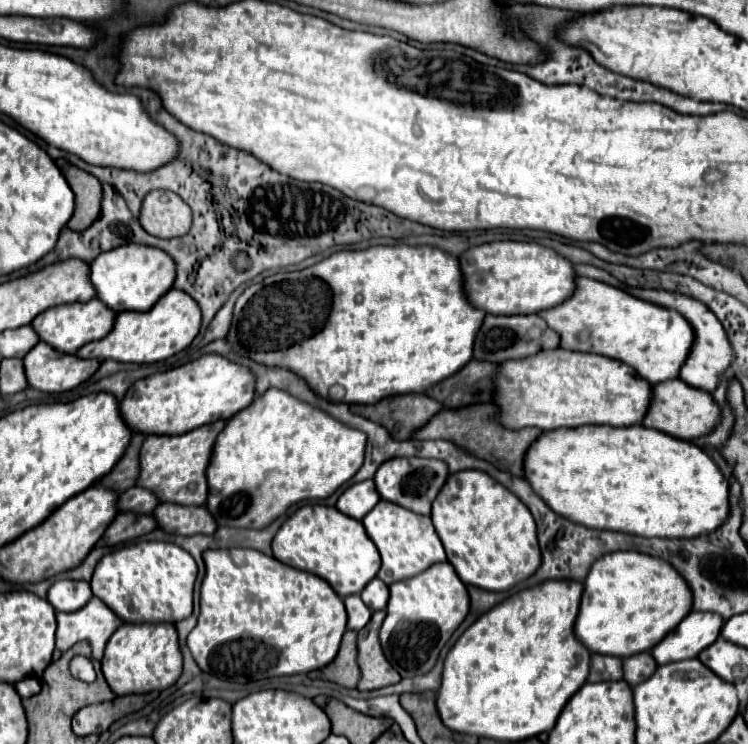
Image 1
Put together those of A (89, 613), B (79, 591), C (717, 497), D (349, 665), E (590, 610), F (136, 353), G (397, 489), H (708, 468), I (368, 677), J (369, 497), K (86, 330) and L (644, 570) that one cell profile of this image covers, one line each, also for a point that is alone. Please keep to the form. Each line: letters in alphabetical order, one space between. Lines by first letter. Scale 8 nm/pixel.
A
B
C H
D
E L
F
G
I
J
K

